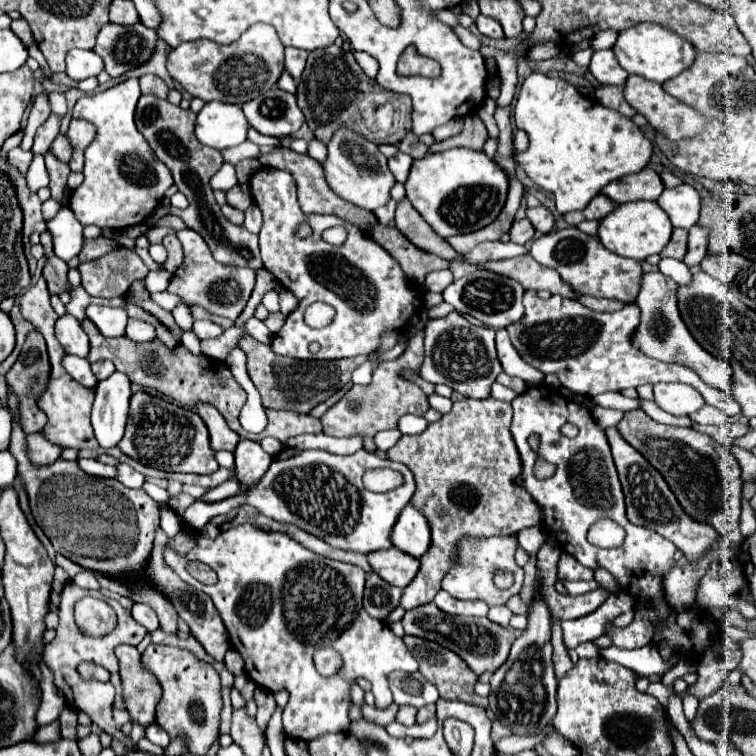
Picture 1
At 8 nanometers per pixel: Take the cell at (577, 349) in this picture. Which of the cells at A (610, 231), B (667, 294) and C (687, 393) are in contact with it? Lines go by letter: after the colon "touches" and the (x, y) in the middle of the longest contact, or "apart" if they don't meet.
A: apart
B: touches (642, 351)
C: touches (684, 383)

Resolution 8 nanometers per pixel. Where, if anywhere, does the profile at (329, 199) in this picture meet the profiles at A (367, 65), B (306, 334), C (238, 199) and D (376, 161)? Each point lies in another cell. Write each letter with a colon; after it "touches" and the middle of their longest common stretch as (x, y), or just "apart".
A: apart
B: touches (313, 213)
C: apart
D: touches (341, 197)

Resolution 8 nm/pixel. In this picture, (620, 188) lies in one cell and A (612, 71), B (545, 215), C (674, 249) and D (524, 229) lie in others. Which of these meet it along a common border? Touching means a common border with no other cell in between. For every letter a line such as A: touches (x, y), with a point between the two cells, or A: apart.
A: apart
B: apart
C: apart
D: apart

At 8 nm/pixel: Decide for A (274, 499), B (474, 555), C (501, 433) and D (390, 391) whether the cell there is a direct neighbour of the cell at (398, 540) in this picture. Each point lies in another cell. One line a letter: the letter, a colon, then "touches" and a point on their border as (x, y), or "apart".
A: touches (393, 525)
B: apart
C: touches (427, 523)
D: apart

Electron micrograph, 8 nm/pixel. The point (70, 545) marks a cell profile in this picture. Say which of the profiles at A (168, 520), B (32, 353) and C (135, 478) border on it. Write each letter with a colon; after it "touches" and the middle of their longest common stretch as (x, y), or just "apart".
A: touches (159, 513)
B: touches (17, 412)
C: touches (125, 485)

